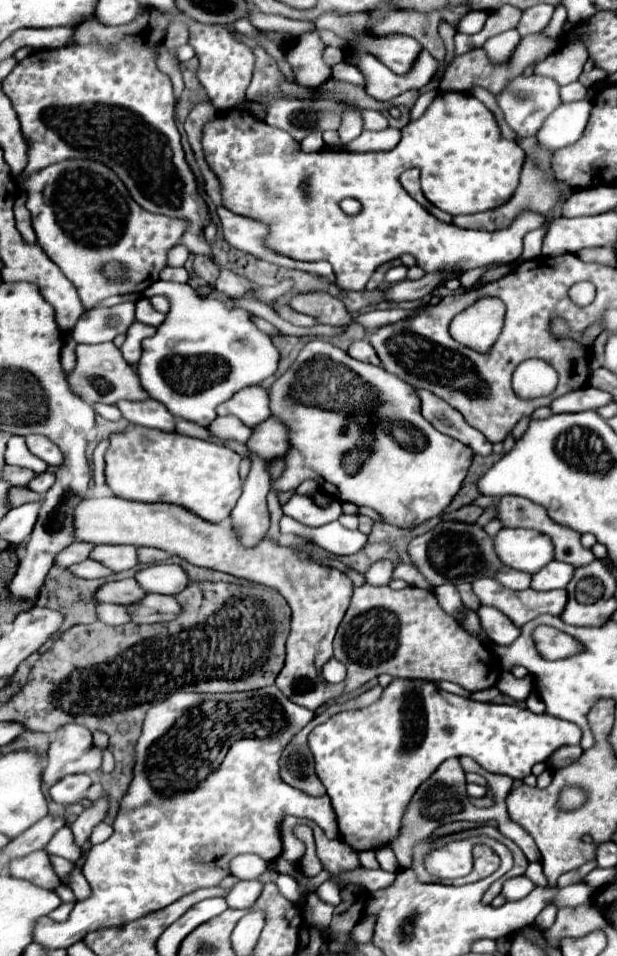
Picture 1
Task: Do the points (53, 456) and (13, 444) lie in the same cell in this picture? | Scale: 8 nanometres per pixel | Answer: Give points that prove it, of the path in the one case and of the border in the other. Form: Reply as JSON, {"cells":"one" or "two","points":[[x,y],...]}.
{"cells":"two","points":[[25,436],[25,442],[28,446],[28,449],[34,455],[36,455],[36,457],[43,459],[49,466]]}

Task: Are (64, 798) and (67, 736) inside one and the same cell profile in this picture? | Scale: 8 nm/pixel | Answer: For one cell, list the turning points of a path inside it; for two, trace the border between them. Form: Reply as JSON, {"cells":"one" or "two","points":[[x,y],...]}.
{"cells":"two","points":[[47,791],[49,791],[58,781],[60,781],[60,779],[63,779],[68,775],[97,773]]}

